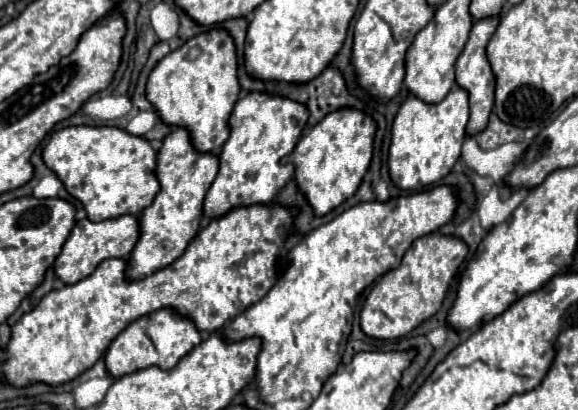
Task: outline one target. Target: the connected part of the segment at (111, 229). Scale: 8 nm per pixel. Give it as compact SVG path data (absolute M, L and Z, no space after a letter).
M131 214L103 220L103 222L91 222L89 218L79 220L75 224L75 228L71 230L67 242L63 244L59 258L55 260L55 274L65 284L75 284L81 278L87 278L89 274L93 274L93 270L99 266L99 262L103 262L107 258L127 258L129 252L135 248L139 236L141 236L139 218L131 216Z

